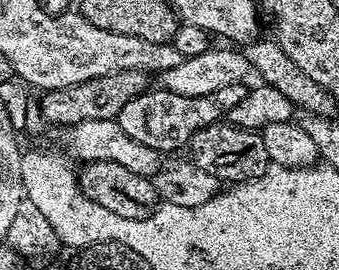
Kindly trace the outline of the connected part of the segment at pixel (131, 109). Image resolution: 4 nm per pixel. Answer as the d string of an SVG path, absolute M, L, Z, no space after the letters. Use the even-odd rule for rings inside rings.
M162 86L156 87L156 92L144 90L139 96L129 98L125 106L121 106L118 114L119 125L129 138L141 142L161 154L167 154L174 148L190 145L193 134L205 126L216 123L215 116L224 107L224 93L215 92L211 96L186 96L166 92ZM223 104L223 105L222 105Z

